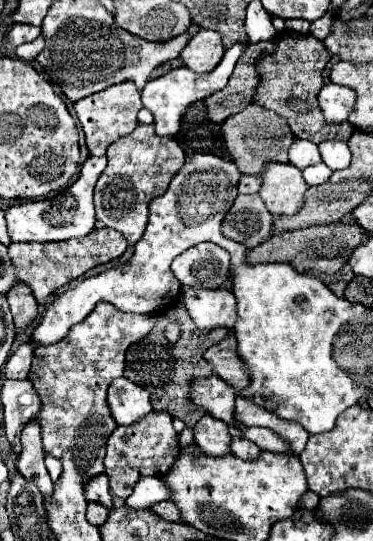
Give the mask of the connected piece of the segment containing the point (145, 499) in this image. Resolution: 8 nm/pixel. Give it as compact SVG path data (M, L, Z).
M141 477L131 497L125 501L125 505L133 509L151 509L155 501L165 501L165 499L171 499L171 493L163 485L161 477Z

